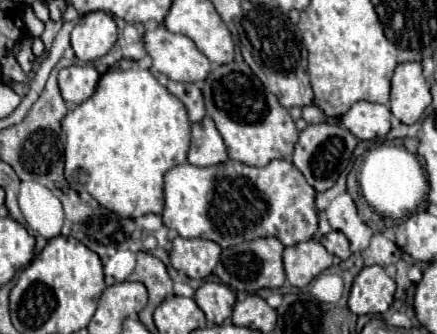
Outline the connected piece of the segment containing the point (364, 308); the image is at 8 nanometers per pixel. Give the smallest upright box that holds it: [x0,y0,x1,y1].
[349,267,395,315]

